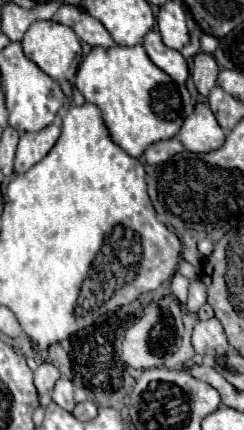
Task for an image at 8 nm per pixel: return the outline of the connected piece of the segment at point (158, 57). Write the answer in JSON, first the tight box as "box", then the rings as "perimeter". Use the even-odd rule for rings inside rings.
{"box":[143,30,189,86],"perimeter":[[[151,30],[151,32],[145,34],[143,48],[149,54],[149,58],[153,60],[153,64],[159,66],[163,72],[167,72],[175,80],[177,86],[185,85],[187,76],[189,76],[185,58],[177,50],[167,48],[163,44],[163,40],[161,40],[161,36],[159,36],[157,30]]]}

